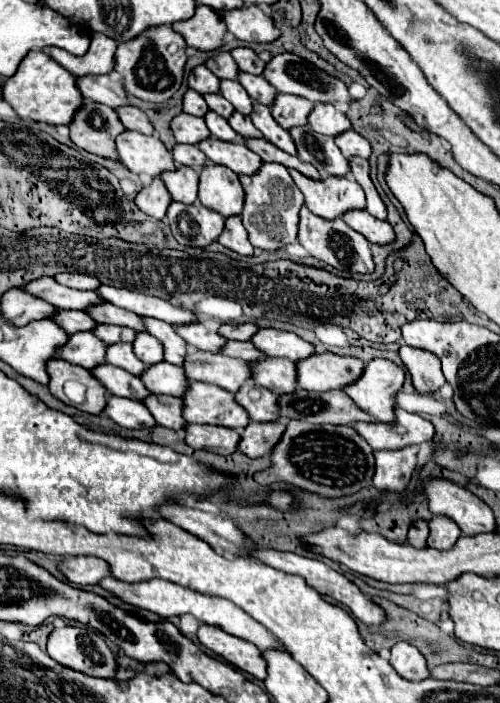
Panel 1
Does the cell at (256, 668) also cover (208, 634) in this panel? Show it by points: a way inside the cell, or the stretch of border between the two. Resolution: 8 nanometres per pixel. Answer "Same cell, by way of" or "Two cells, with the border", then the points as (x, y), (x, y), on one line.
Same cell, by way of (253, 663), (241, 658), (231, 644)

